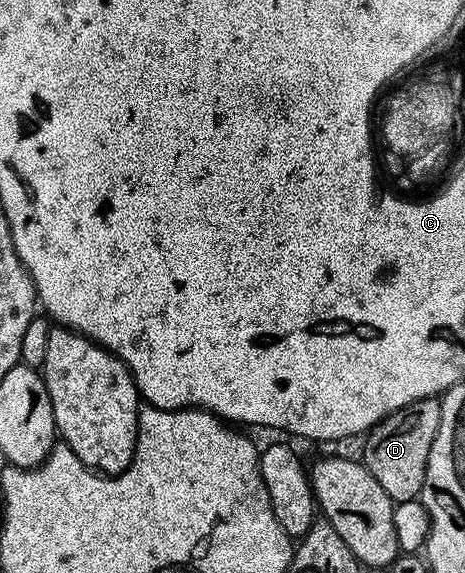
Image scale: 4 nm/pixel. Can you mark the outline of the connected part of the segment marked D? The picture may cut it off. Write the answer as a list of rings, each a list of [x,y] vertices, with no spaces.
[[[437,398],[423,399],[409,413],[395,413],[382,420],[365,436],[366,448],[360,454],[361,462],[366,464],[368,473],[380,481],[380,489],[384,489],[395,504],[417,500],[421,496],[428,453],[440,425],[441,412],[442,405]]]

